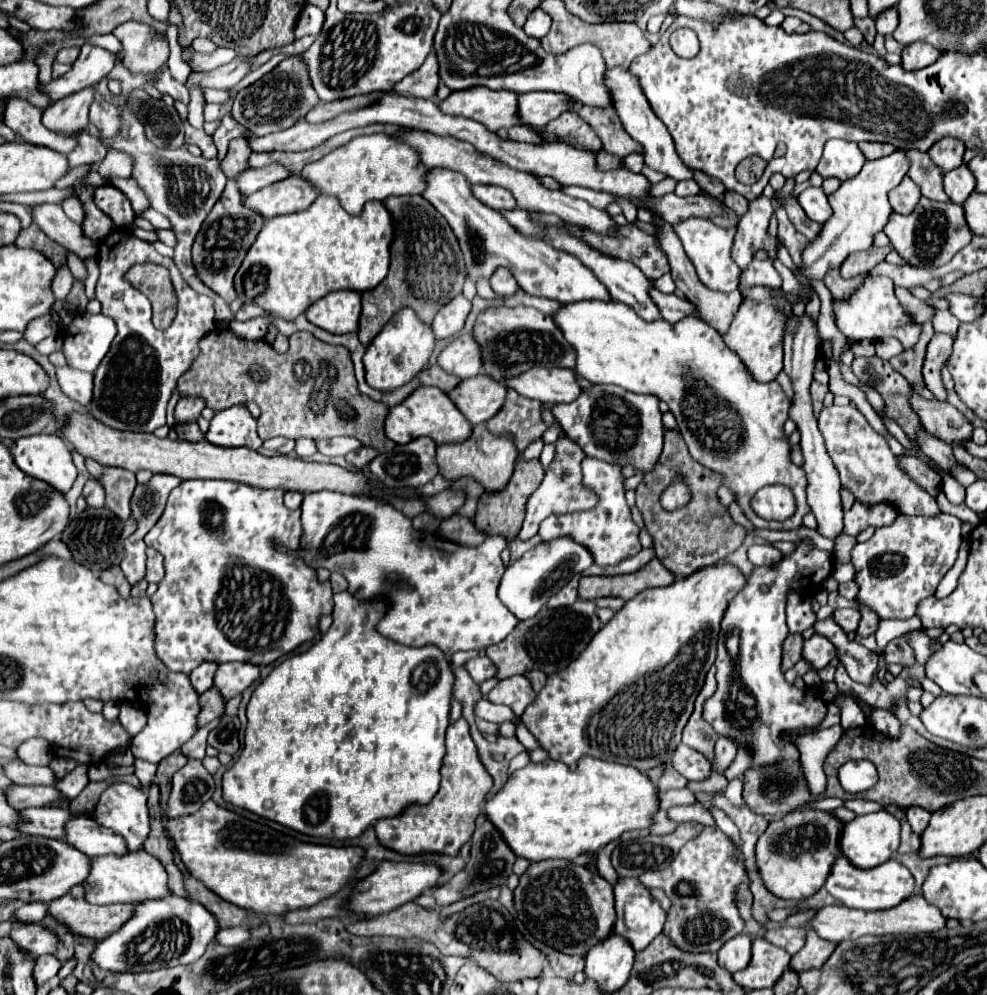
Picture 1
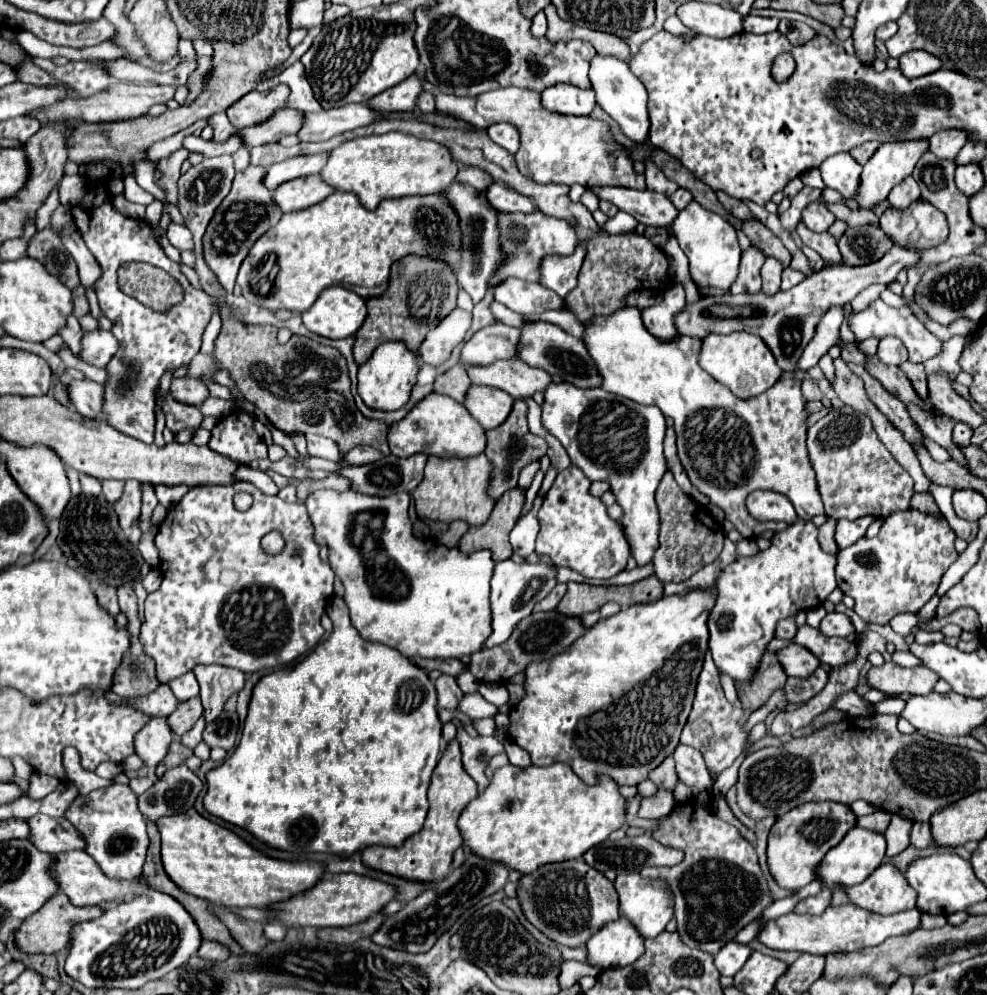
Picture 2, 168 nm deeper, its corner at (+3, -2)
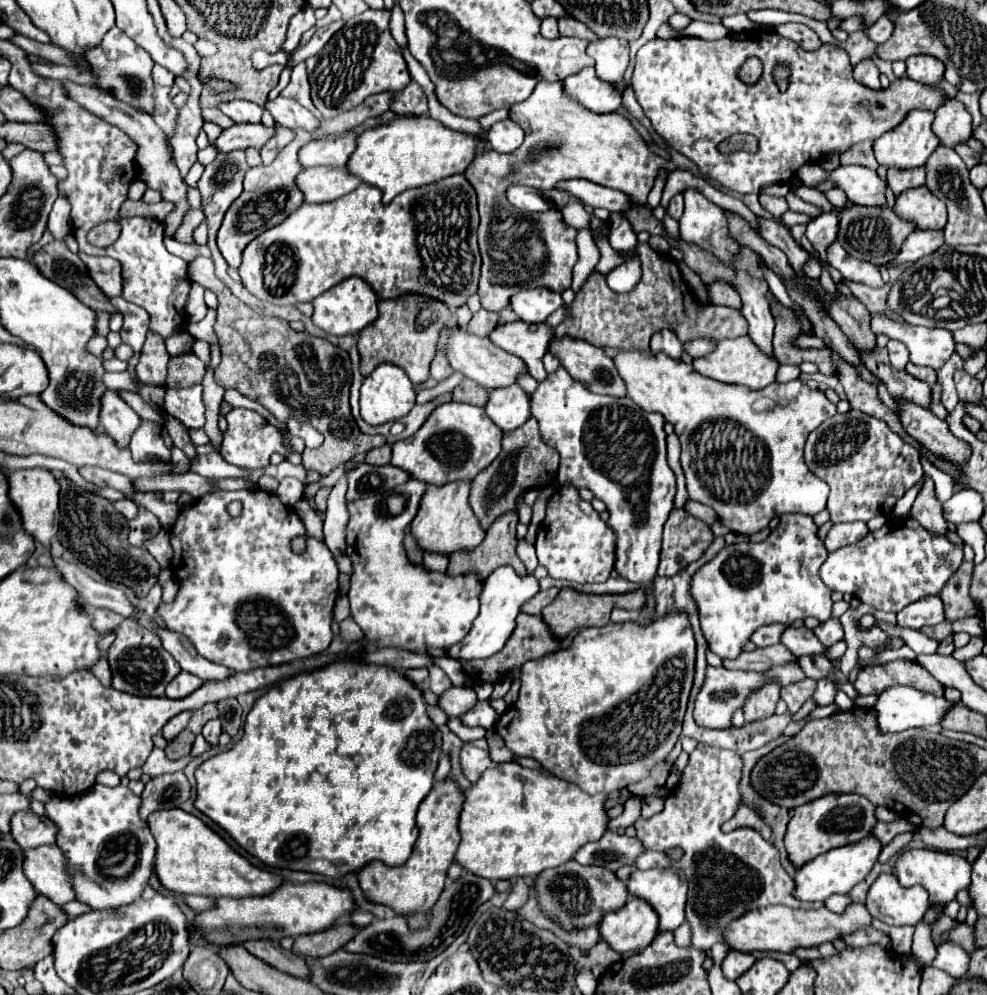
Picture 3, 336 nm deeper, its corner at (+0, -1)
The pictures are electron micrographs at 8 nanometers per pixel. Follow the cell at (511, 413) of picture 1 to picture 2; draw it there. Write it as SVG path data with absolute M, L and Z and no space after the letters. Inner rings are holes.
M516 400L514 408L512 408L512 414L508 416L508 420L500 428L494 428L494 430L486 432L486 436L488 436L486 458L490 460L490 466L492 466L492 478L490 478L490 484L488 484L488 496L492 496L494 500L498 500L506 490L516 488L520 470L524 466L528 466L530 462L540 460L546 454L546 450L548 450L546 440L540 438L540 436L534 436L528 430L526 414L528 414L526 404L522 400Z

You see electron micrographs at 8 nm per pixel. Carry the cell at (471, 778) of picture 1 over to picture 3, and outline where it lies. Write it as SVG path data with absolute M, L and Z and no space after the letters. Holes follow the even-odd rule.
M443 779L433 785L429 795L423 799L419 805L417 813L417 827L419 827L419 839L413 847L411 857L399 865L399 867L387 867L381 865L379 861L371 861L367 867L363 867L357 877L361 883L361 889L371 901L383 903L393 907L395 913L411 915L411 927L421 929L427 927L427 915L435 901L439 899L443 887L445 887L445 877L447 869L451 867L455 859L455 851L459 847L459 811L463 807L463 791L457 781L453 779Z

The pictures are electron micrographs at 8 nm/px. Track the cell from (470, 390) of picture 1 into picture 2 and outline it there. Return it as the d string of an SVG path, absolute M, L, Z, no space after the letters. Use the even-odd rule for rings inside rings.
M472 386L468 390L464 406L468 412L486 428L498 428L508 414L512 412L514 398L498 388L488 388L488 386Z

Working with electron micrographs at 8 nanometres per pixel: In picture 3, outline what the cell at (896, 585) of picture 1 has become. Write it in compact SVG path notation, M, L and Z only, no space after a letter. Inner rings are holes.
M905 517L891 519L859 543L829 553L821 567L821 579L833 591L851 593L877 611L899 613L913 601L927 595L939 595L949 577L959 569L961 561L963 549L959 543L951 543L941 535L931 535L919 521Z

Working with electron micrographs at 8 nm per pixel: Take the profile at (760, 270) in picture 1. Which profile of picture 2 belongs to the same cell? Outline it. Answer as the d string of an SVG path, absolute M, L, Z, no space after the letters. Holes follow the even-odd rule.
M784 268L784 272L782 272L782 290L788 290L788 288L800 284L804 278L806 278L806 274L802 274L798 270L792 270L792 268Z

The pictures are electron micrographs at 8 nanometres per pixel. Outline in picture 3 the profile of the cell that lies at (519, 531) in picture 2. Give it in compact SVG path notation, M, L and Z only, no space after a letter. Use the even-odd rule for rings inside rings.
M517 539L517 555L519 555L519 559L525 563L527 573L533 573L533 569L537 567L535 547L533 547L531 543L527 543L525 539Z

